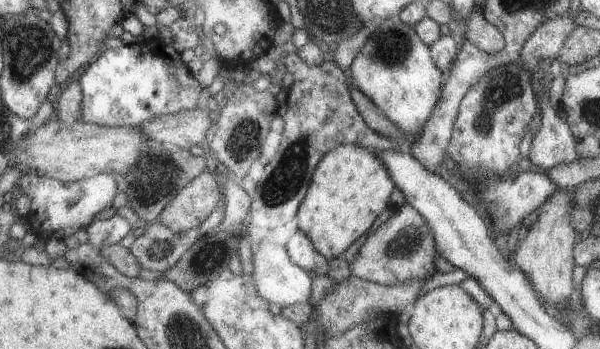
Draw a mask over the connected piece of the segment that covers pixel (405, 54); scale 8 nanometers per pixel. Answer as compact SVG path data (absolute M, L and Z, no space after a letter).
M399 17L383 19L383 23L371 31L373 33L355 55L349 75L355 79L355 87L411 143L421 135L435 103L439 103L445 73L433 63L429 45L419 39L415 27L403 23Z

